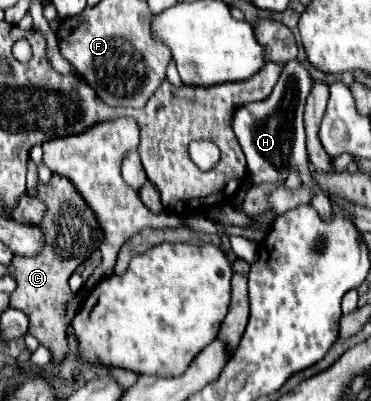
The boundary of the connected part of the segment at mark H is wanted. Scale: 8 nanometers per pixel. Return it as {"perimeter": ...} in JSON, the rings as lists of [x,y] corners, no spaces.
{"perimeter":[[[292,59],[284,65],[278,83],[274,85],[272,93],[264,101],[246,103],[232,113],[232,131],[246,155],[248,161],[248,177],[256,183],[270,183],[270,181],[284,181],[292,169],[298,169],[302,175],[302,185],[316,191],[312,199],[312,207],[324,215],[324,221],[332,219],[332,207],[326,193],[312,181],[308,171],[308,155],[306,155],[306,135],[304,135],[304,105],[306,97],[312,89],[312,77],[308,69],[298,61]]]}

